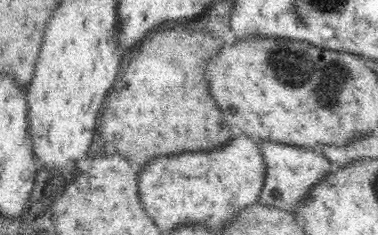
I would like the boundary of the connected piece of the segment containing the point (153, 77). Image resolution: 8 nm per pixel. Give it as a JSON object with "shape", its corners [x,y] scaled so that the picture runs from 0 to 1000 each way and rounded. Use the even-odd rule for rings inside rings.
{"shape":[[[479,115],[405,119],[381,149],[362,234],[347,243],[325,319],[310,328],[283,387],[272,455],[315,481],[267,481],[257,557],[278,600],[310,626],[310,651],[331,668],[357,728],[415,660],[563,634],[585,626],[611,583],[537,328],[548,243],[558,243],[542,234],[537,200],[548,191],[558,191],[553,149],[537,140],[526,157],[500,157]],[[320,455],[325,472],[357,455],[357,472],[320,481]]]}

